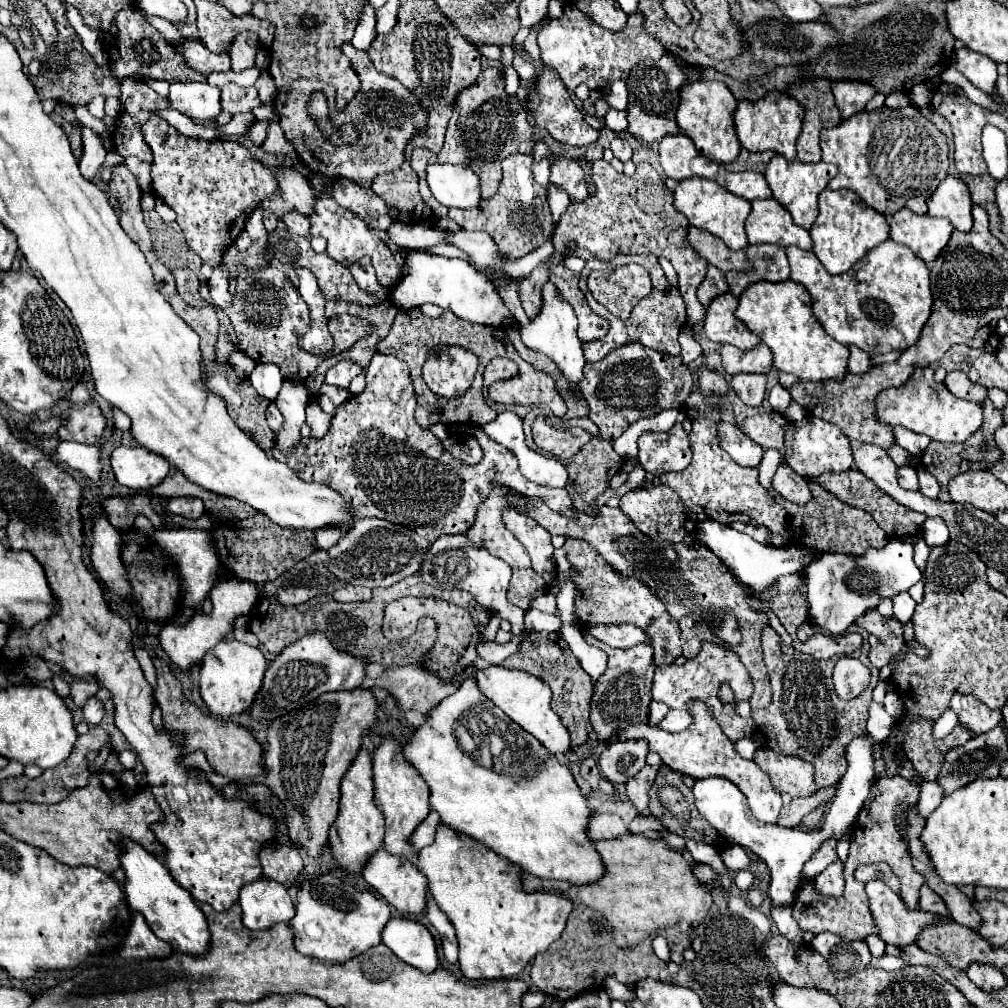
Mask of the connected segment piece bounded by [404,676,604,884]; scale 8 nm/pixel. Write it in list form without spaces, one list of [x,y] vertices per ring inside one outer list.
[[[472,676],[428,714],[426,724],[420,726],[404,746],[404,758],[418,768],[430,786],[430,806],[452,830],[482,842],[496,854],[518,864],[524,872],[544,880],[588,884],[604,876],[604,862],[600,854],[596,854],[594,840],[586,834],[594,812],[586,806],[586,796],[578,788],[570,768],[496,708],[478,690]]]

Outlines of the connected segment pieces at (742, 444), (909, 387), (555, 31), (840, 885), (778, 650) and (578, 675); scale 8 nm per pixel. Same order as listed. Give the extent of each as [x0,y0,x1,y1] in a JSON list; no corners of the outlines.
[[718,426,764,466],[878,368,982,442],[538,8,666,92],[814,860,844,896],[752,624,878,788],[502,632,592,750]]

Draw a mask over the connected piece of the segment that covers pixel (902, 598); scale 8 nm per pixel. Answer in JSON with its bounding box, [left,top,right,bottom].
[892,592,916,624]

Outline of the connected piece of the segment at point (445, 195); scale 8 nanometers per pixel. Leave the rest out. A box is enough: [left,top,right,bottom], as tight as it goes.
[428,164,482,208]

